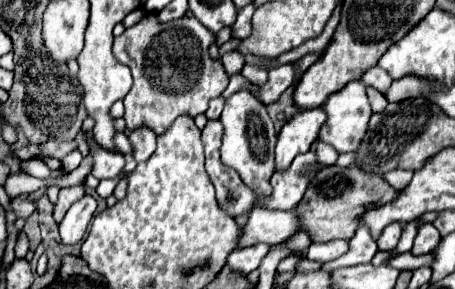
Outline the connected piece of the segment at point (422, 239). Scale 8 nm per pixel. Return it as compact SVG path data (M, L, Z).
M432 222L428 224L422 224L420 230L418 230L418 236L414 240L414 246L412 246L412 254L418 256L418 254L426 254L430 250L434 250L438 244L438 230L432 230Z

